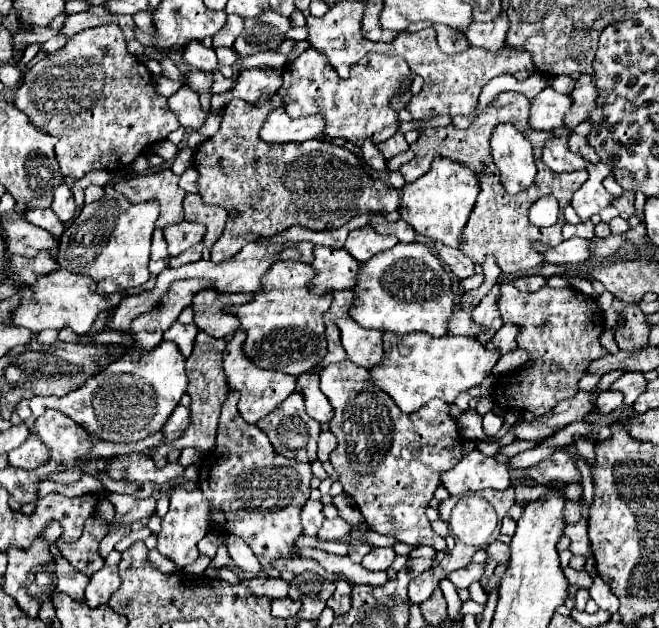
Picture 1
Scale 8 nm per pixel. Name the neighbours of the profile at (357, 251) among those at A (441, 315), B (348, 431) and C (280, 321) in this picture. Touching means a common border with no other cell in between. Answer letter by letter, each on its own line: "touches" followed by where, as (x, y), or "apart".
A: touches (378, 253)
B: apart
C: apart

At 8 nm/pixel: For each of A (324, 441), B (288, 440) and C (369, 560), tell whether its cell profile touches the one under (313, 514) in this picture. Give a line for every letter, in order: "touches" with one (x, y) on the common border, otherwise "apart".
A: apart
B: apart
C: apart

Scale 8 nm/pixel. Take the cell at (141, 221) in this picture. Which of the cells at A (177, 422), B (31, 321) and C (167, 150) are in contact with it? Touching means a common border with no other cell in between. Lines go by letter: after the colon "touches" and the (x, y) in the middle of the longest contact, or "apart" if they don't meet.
A: apart
B: touches (92, 280)
C: apart

